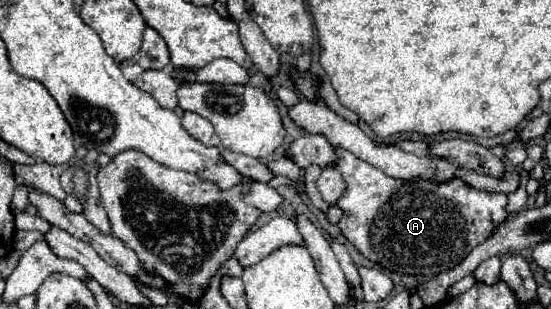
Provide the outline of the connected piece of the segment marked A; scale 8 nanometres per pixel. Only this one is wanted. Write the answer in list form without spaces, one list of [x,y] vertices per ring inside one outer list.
[[[335,148],[335,164],[337,172],[345,178],[345,192],[337,200],[337,206],[343,210],[343,216],[339,220],[341,234],[371,262],[403,274],[421,274],[421,276],[435,276],[441,274],[453,266],[457,266],[477,244],[485,242],[493,230],[495,224],[503,222],[507,218],[507,194],[501,192],[485,192],[471,188],[467,182],[453,178],[447,182],[435,182],[435,180],[395,180],[387,176],[381,168],[359,160],[351,152],[343,148]]]

